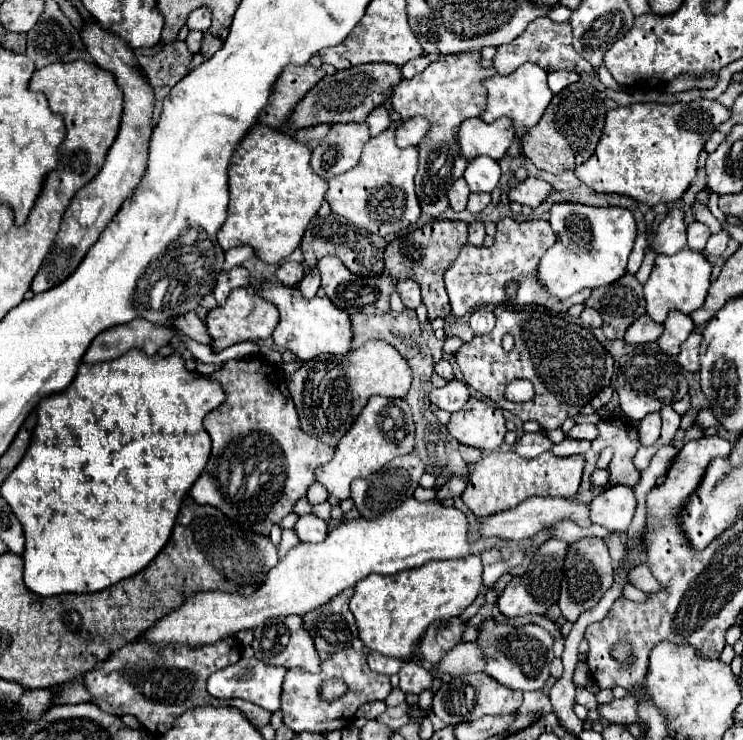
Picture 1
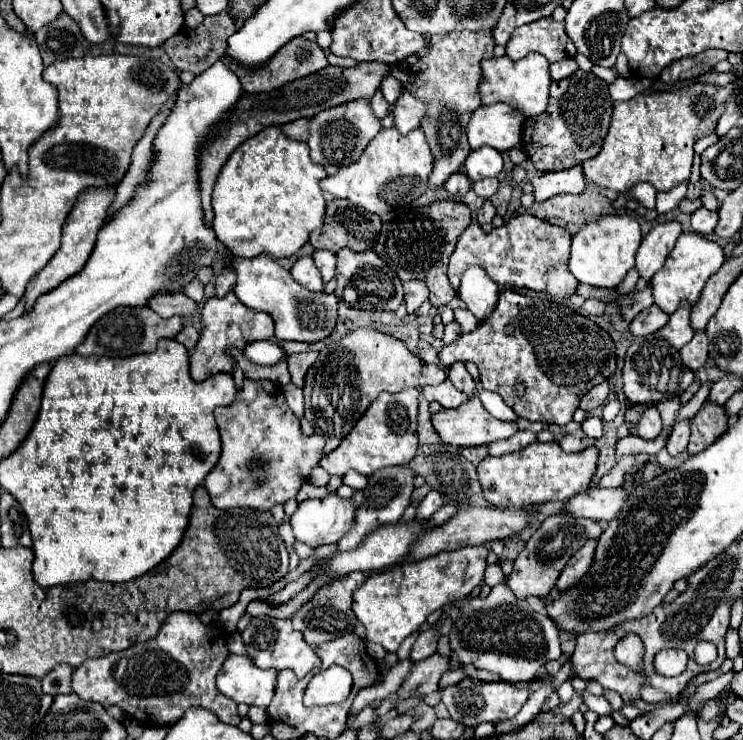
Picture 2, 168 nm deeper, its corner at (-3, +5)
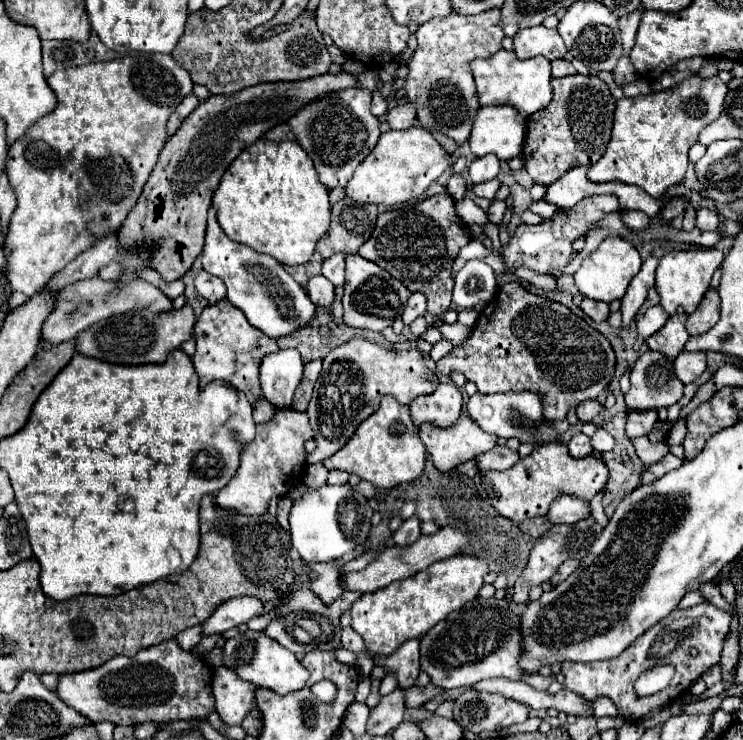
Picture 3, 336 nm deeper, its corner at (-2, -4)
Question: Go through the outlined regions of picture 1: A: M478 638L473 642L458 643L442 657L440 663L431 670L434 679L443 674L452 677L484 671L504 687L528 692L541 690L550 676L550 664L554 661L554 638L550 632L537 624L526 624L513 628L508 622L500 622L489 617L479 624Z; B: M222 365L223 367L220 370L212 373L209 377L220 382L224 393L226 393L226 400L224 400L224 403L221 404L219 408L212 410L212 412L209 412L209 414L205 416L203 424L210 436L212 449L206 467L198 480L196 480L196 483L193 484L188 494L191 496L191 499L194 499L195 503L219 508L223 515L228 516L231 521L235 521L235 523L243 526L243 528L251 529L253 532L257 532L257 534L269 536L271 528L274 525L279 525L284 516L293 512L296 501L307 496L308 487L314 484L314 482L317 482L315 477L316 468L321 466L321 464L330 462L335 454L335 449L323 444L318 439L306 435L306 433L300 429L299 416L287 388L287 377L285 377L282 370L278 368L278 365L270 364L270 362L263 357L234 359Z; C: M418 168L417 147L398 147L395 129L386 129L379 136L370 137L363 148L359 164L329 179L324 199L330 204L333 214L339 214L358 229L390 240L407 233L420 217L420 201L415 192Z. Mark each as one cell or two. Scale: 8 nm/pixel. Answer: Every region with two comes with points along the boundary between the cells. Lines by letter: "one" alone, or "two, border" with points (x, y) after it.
A: two, border (475, 640), (476, 646), (483, 655), (484, 670)
B: one
C: one

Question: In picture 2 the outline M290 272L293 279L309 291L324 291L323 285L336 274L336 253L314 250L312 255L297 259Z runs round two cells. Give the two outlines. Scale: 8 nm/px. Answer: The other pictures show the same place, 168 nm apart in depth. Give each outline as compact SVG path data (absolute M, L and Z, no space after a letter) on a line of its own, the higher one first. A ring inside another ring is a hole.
M326 249L314 250L314 253L310 255L321 272L321 278L323 284L328 283L334 278L336 274L336 253L328 251Z
M311 256L297 259L290 272L293 279L309 291L324 291L321 272L315 266Z

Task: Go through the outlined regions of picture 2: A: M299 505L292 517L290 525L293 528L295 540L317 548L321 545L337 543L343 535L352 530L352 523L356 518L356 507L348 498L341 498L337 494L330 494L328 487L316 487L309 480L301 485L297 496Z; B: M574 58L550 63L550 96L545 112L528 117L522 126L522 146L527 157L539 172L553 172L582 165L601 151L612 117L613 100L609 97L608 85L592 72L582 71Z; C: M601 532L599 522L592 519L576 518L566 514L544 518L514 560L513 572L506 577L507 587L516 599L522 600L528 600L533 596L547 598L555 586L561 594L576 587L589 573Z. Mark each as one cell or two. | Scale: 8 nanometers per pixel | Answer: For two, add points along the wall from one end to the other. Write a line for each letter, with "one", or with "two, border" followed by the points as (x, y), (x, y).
A: two, border (330, 494), (321, 498), (307, 498), (299, 503)
B: two, border (579, 69), (565, 78), (552, 82)
C: two, border (597, 539), (594, 537), (589, 538), (566, 561), (560, 571), (556, 585)

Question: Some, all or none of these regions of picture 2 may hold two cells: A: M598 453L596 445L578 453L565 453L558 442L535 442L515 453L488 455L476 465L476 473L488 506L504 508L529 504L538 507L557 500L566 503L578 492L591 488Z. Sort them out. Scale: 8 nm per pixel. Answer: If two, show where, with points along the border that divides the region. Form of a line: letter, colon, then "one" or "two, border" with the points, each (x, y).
A: one

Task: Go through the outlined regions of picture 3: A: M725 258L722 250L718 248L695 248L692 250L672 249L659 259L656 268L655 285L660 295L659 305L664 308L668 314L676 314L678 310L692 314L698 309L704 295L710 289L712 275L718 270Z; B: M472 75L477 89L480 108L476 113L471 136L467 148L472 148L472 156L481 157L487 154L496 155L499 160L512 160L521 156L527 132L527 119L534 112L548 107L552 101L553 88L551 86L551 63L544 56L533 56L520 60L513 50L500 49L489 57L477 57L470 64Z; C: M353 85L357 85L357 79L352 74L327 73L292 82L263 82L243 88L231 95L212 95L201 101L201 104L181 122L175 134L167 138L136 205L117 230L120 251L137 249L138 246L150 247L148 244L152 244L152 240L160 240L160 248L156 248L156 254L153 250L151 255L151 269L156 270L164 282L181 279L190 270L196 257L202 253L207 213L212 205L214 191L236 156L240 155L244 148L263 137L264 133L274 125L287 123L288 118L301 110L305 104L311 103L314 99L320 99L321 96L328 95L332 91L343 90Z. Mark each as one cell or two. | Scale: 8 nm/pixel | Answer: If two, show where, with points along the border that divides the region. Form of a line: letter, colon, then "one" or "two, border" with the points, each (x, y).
A: one
B: two, border (480, 107), (510, 104), (527, 118)
C: one

